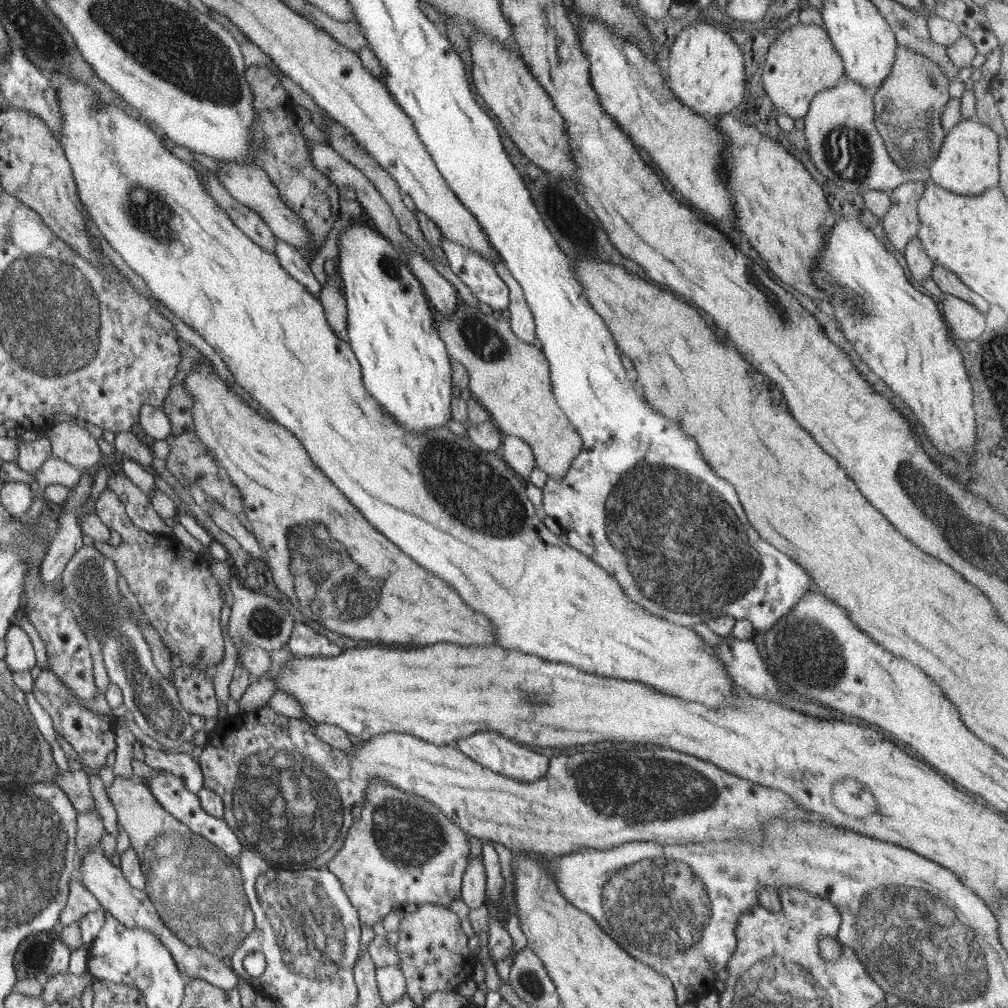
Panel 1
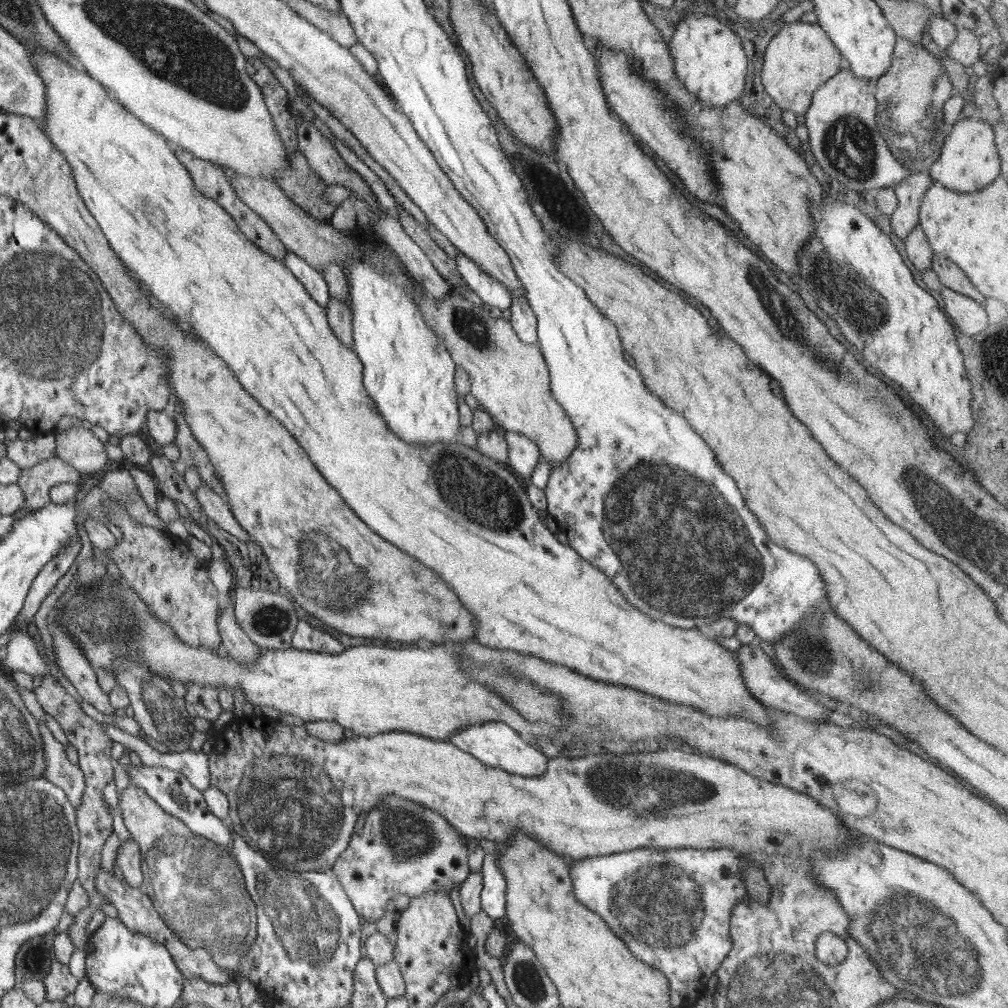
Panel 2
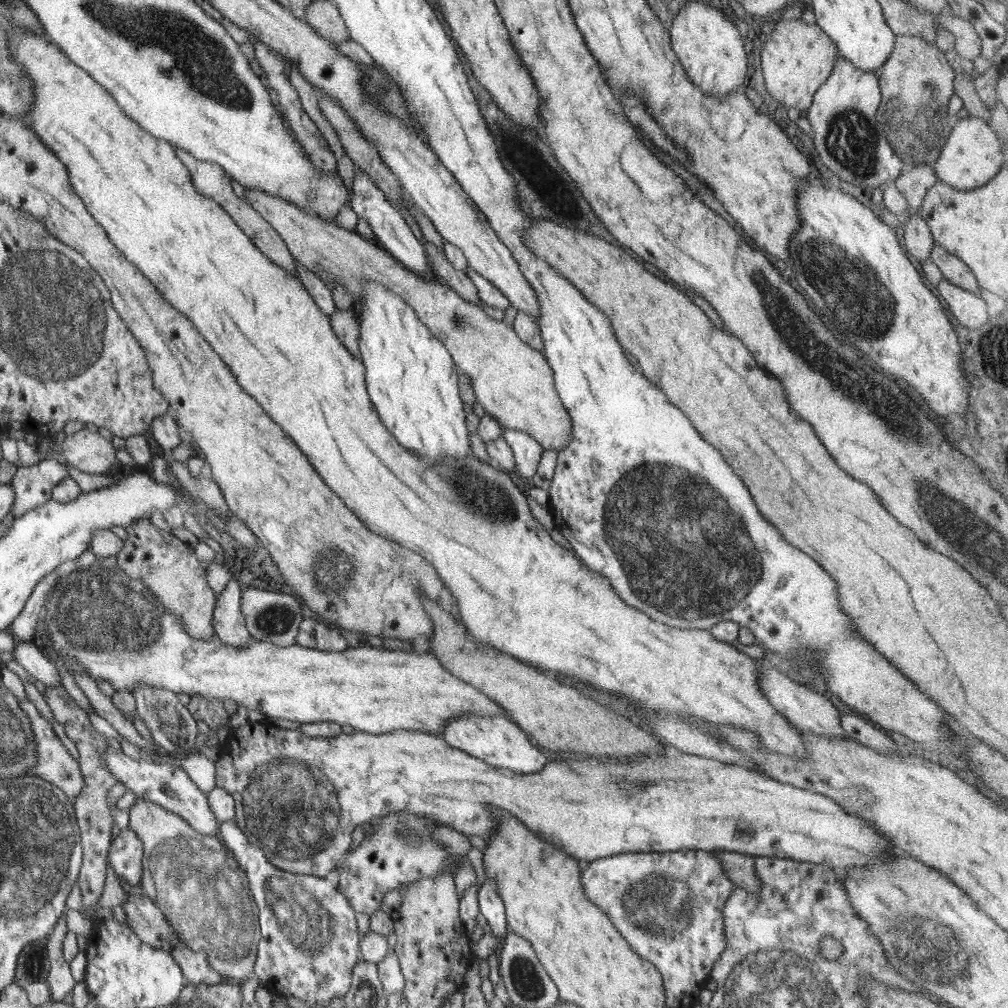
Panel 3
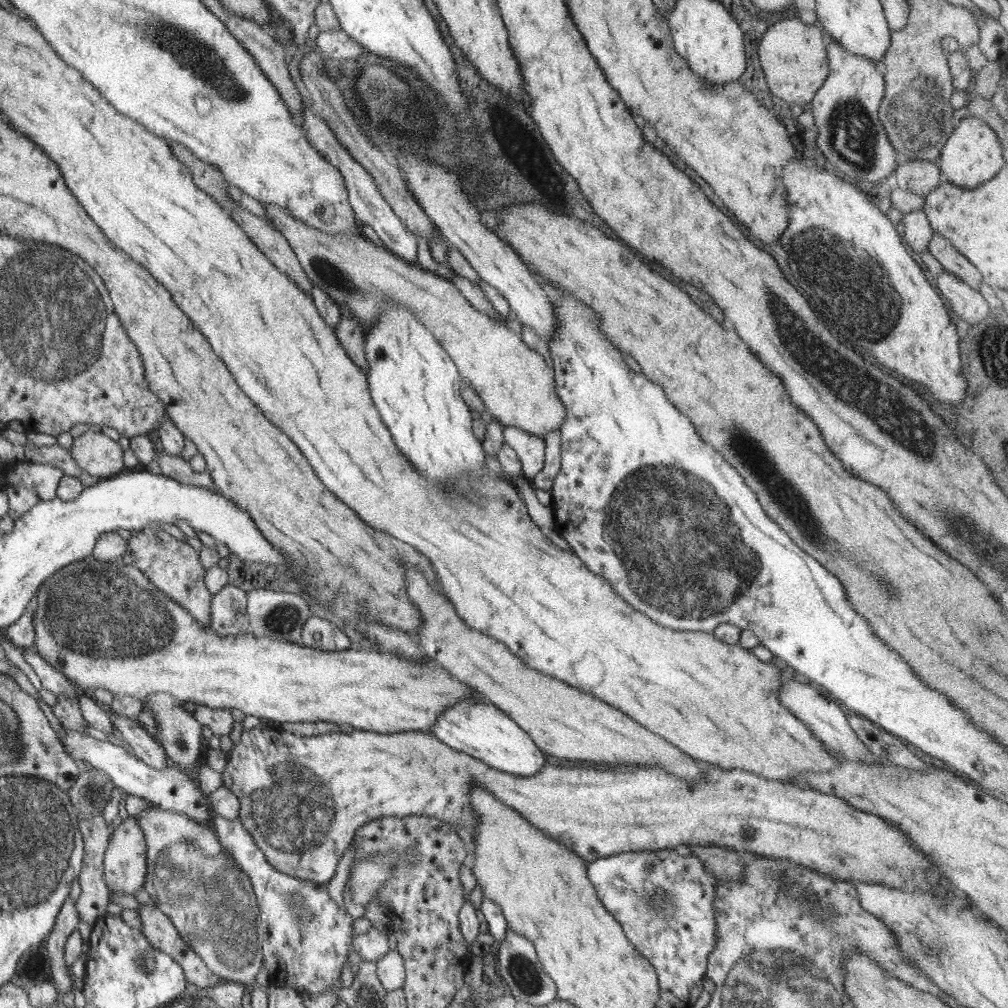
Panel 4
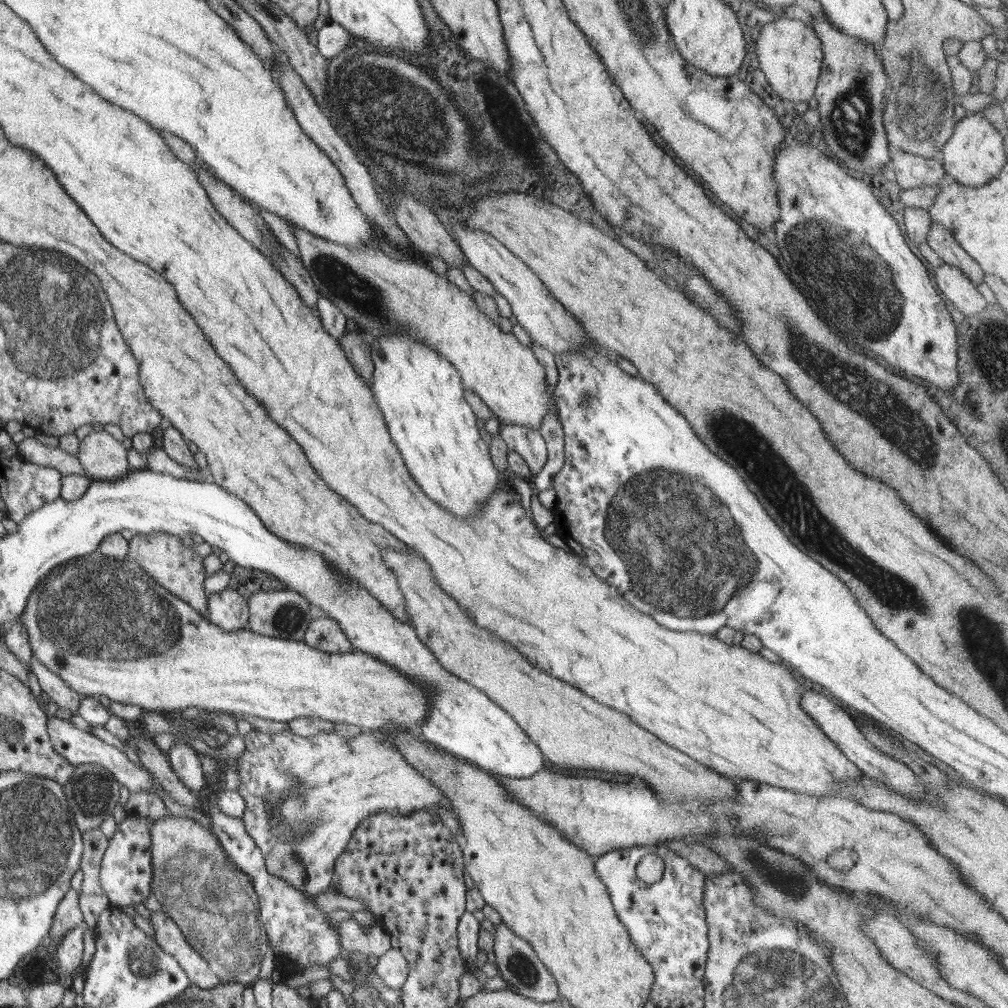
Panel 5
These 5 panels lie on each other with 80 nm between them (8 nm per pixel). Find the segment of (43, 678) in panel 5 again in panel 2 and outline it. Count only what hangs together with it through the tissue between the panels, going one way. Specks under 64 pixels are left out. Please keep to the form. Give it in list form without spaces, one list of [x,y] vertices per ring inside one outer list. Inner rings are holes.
[[[16,626],[9,632],[11,637],[8,641],[6,659],[1,662],[10,670],[21,671],[32,677],[46,677],[49,674],[46,662],[38,653],[36,640],[30,631]]]

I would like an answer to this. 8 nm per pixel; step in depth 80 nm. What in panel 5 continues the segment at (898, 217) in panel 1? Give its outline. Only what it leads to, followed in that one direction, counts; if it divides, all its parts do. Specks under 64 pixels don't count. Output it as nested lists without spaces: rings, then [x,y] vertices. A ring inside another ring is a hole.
[[[891,147],[890,153],[895,168],[895,182],[902,190],[934,186],[947,180],[943,164],[938,158],[908,154],[908,151],[892,150]]]

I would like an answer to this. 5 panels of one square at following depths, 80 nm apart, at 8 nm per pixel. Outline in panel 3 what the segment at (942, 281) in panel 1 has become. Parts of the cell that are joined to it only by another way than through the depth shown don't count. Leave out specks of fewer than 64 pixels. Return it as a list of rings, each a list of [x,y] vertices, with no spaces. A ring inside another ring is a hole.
[[[936,242],[932,247],[930,258],[942,271],[944,279],[949,280],[953,285],[959,286],[972,294],[980,296],[981,286],[976,280],[976,275],[961,258],[949,253]]]

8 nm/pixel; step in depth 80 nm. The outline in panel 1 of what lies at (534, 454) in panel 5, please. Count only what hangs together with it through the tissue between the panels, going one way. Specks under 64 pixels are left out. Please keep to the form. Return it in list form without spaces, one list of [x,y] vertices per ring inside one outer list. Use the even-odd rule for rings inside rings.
[[[504,435],[500,453],[508,466],[512,467],[523,480],[526,480],[536,468],[533,450],[521,438]]]

